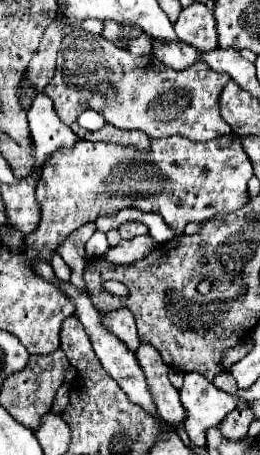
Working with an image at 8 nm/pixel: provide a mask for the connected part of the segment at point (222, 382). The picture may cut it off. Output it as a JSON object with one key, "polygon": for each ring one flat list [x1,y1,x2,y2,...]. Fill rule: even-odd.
{"polygon":[[229,371,221,373,219,377,215,377,213,383,215,383,219,389,223,389,223,391,229,391,229,393,235,393,235,391,237,391,237,381,231,377]]}

